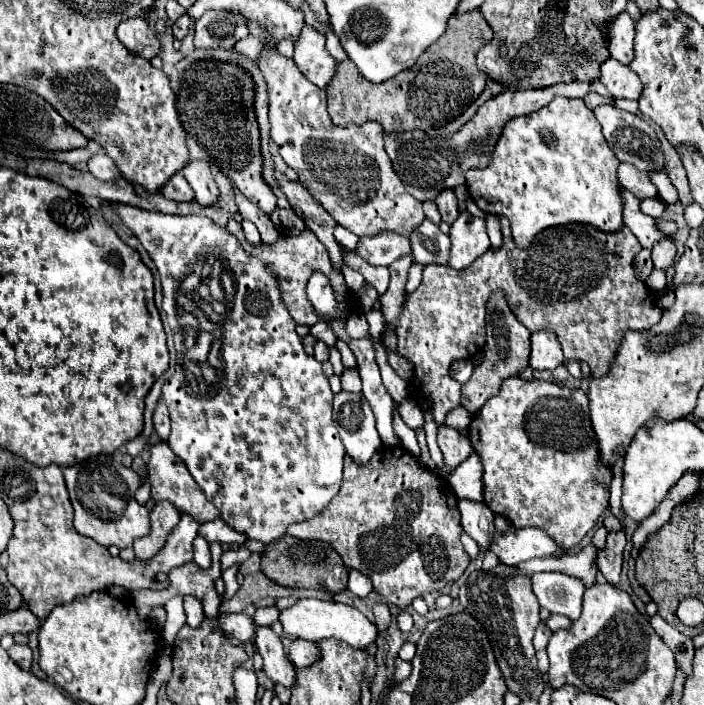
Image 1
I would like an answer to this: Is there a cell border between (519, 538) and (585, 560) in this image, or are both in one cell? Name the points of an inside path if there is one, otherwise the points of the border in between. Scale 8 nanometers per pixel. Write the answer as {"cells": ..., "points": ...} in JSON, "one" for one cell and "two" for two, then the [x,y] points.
{"cells":"two","points":[[511,567],[532,559],[545,559],[553,556],[563,555],[566,553]]}

